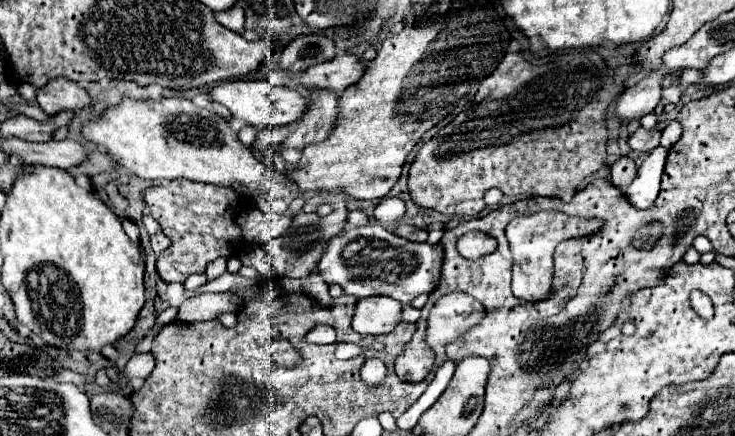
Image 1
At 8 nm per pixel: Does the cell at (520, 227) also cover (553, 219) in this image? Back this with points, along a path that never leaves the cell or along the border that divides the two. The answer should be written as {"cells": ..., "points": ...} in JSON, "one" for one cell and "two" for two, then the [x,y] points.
{"cells":"one","points":[[536,221]]}

